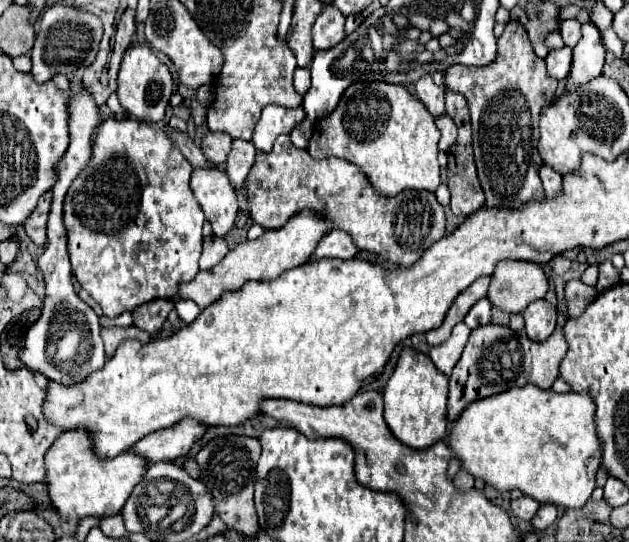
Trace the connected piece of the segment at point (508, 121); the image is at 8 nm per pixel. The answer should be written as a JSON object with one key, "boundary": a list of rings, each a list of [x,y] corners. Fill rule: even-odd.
{"boundary":[[[509,21],[503,35],[497,39],[497,57],[491,65],[485,67],[463,67],[451,65],[445,75],[445,85],[465,95],[471,111],[473,123],[473,151],[479,181],[485,193],[487,209],[515,209],[523,207],[529,201],[543,201],[543,185],[539,181],[539,165],[543,165],[537,143],[539,143],[539,113],[545,105],[551,105],[557,93],[557,79],[547,75],[545,61],[535,57],[531,41],[527,41],[527,31],[521,23]]]}

